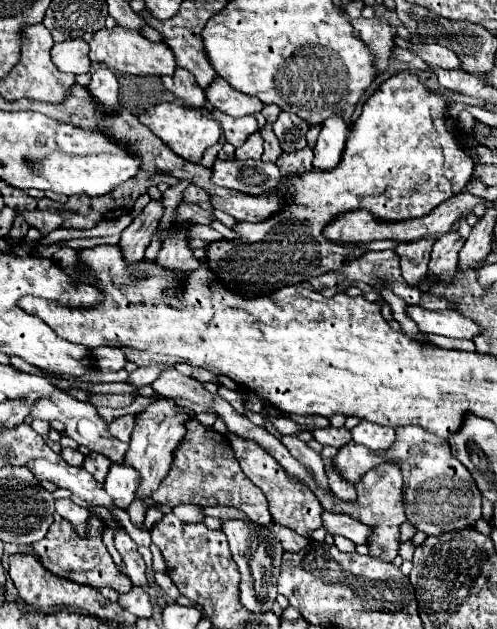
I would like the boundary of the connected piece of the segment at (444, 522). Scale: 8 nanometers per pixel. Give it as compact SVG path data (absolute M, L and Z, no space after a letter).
M417 426L397 428L393 448L381 452L383 460L411 460L413 468L407 480L405 514L413 526L427 536L439 536L443 532L461 530L473 526L481 518L481 492L469 476L469 470L451 454L447 440L433 436Z

